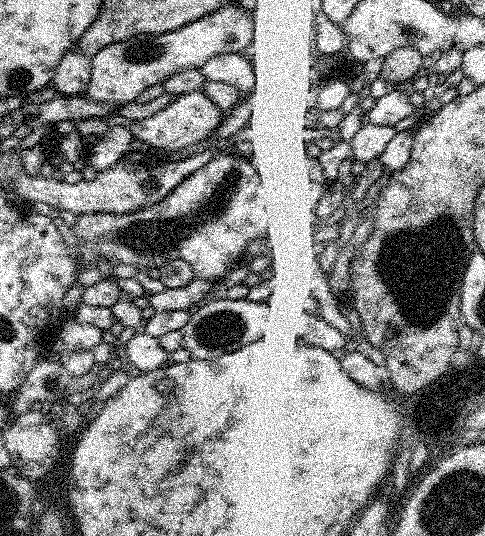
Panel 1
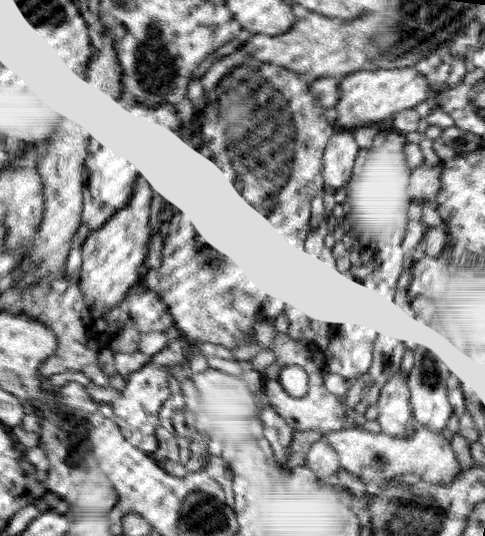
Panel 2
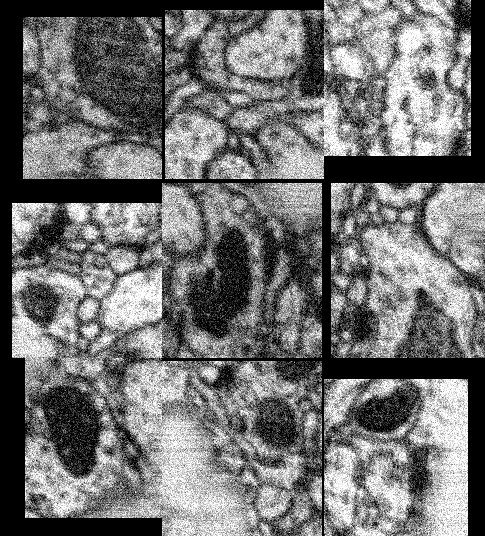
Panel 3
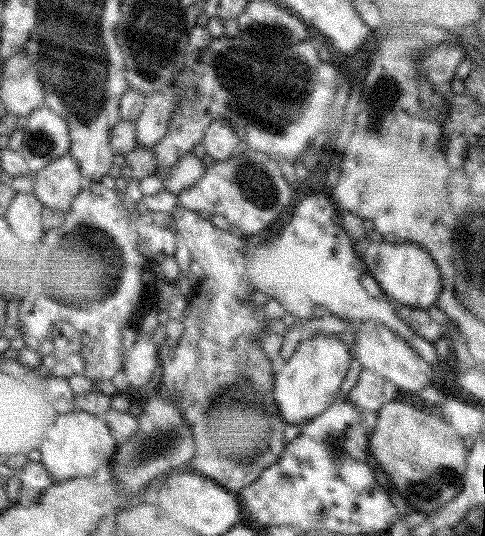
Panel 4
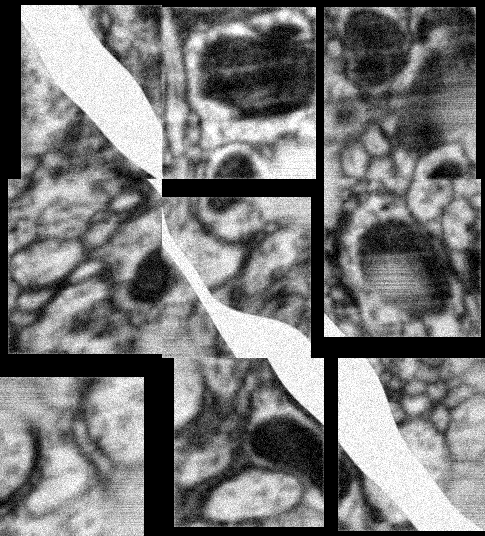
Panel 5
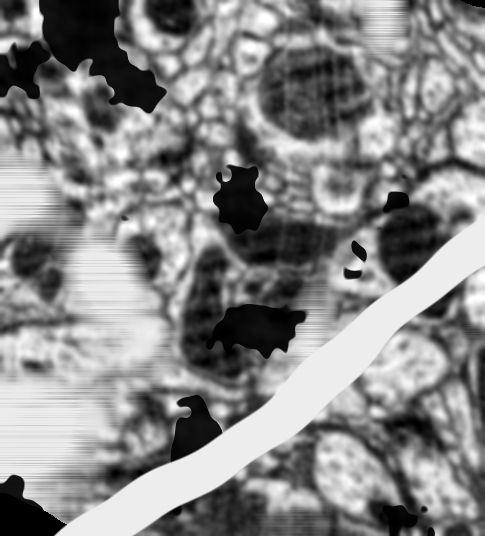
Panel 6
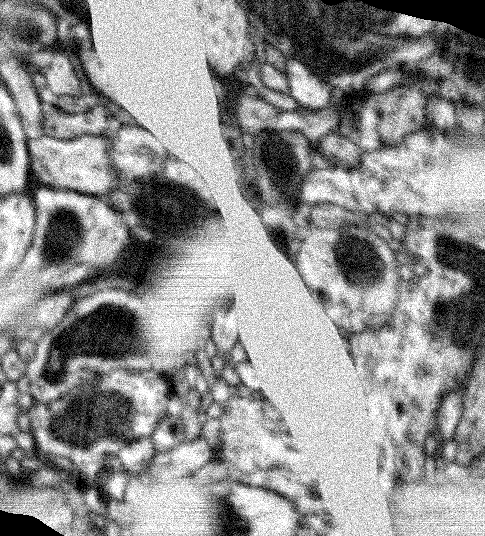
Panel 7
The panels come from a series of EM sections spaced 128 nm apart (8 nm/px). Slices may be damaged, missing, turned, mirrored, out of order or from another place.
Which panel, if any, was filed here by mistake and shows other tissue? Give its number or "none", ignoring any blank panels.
1

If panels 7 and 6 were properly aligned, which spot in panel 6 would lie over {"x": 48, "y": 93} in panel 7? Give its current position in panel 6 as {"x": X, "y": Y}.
{"x": 443, "y": 460}

